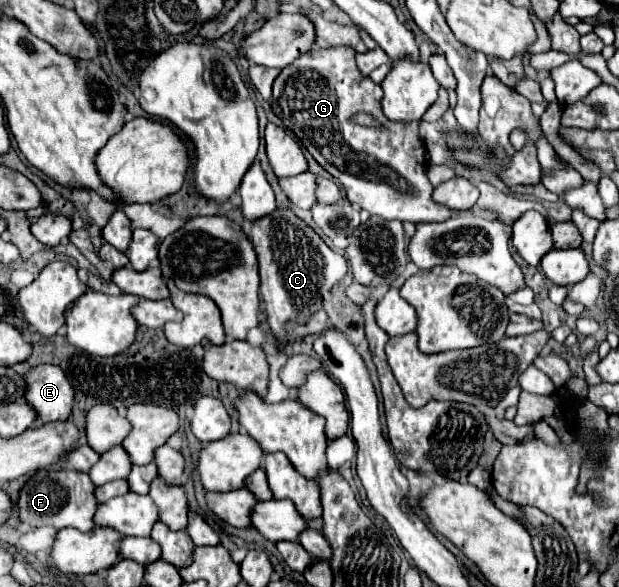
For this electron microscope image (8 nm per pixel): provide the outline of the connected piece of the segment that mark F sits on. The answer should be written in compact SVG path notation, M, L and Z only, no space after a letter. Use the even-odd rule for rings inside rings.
M42 469L34 477L30 477L30 481L20 491L18 507L20 507L22 521L32 527L52 525L56 529L76 527L80 531L92 531L98 501L94 497L94 483L88 477L88 473ZM78 477L80 477L80 481L78 481Z

